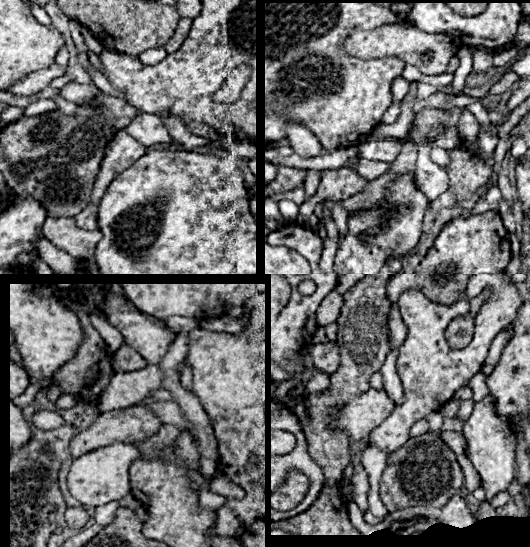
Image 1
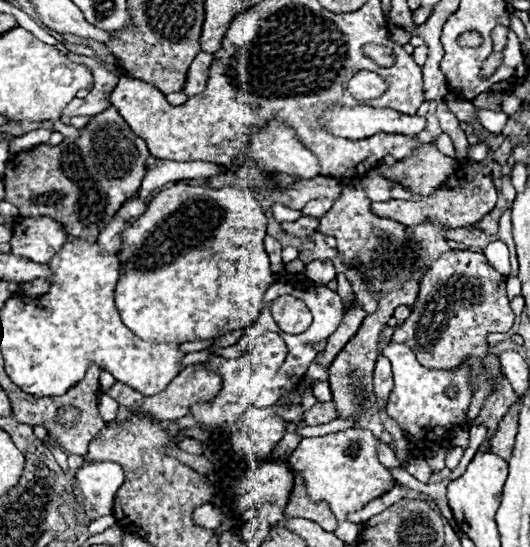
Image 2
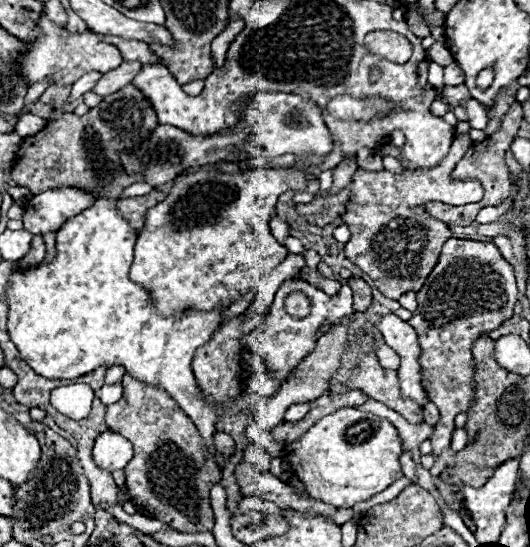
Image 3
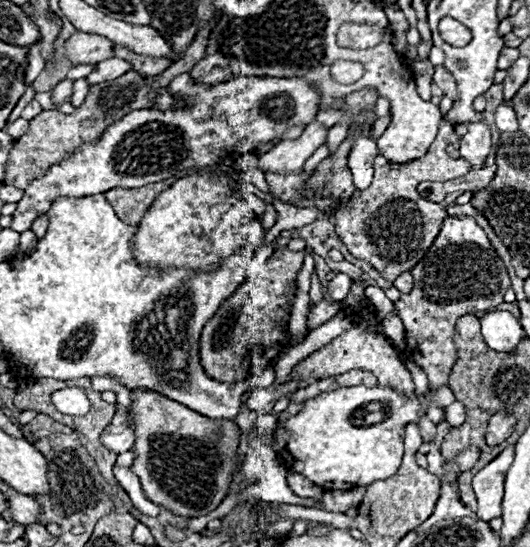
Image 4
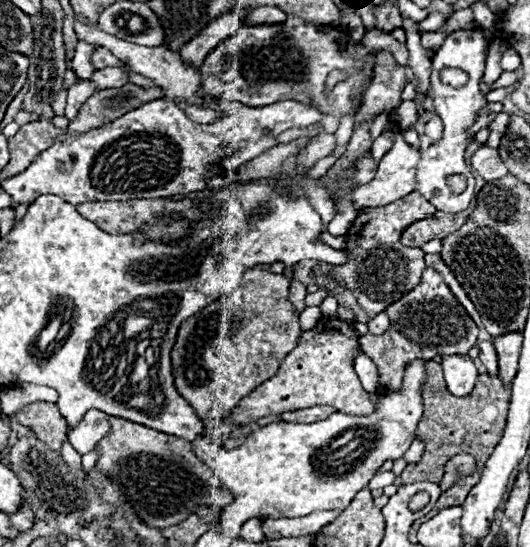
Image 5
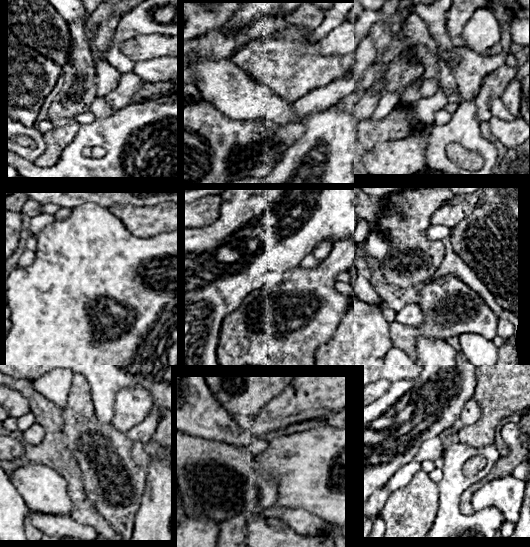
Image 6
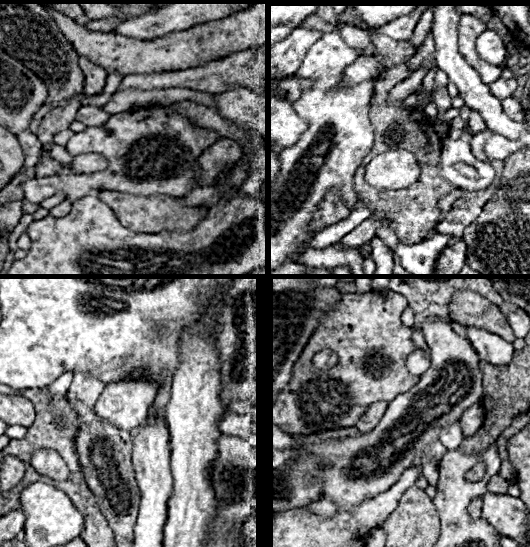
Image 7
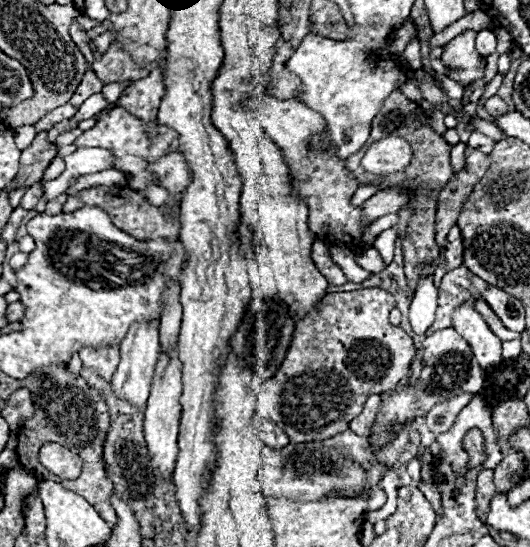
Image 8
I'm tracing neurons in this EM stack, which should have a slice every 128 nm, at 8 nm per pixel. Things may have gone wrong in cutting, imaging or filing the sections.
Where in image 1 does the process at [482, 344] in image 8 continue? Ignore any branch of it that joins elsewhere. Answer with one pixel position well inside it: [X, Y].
[522, 380]

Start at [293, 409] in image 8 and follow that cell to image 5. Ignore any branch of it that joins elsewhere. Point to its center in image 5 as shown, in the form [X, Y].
[321, 372]

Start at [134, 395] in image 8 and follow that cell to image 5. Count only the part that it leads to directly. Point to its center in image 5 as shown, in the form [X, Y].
[85, 436]

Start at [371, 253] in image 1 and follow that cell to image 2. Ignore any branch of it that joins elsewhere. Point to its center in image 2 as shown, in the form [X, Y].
[352, 319]

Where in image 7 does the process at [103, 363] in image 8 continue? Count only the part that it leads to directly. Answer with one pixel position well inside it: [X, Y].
[84, 387]

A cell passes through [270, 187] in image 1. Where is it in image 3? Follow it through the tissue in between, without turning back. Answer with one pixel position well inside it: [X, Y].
[322, 211]

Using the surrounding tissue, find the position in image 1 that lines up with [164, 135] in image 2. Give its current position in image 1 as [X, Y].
[147, 96]

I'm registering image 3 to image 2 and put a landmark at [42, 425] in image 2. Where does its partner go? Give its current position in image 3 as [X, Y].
[50, 406]

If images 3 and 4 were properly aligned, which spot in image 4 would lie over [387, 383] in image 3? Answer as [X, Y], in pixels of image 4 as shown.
[384, 365]

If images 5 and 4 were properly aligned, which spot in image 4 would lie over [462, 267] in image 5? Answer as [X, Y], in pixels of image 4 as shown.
[485, 220]

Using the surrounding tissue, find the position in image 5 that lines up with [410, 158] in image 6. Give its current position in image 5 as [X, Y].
[382, 186]

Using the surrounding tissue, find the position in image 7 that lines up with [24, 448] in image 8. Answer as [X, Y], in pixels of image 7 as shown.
[15, 453]

